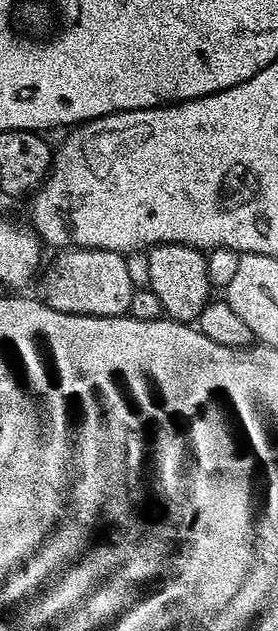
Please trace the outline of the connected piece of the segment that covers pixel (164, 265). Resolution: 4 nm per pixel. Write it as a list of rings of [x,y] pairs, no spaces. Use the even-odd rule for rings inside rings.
[[[157,243],[147,251],[149,257],[149,290],[157,293],[166,318],[176,319],[179,323],[198,320],[201,309],[213,295],[209,281],[207,256],[197,247],[180,243]]]

